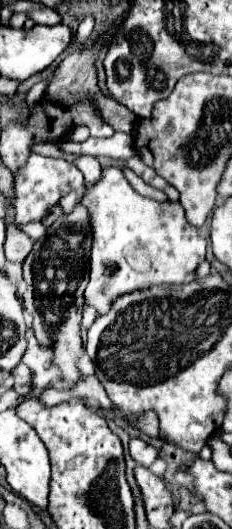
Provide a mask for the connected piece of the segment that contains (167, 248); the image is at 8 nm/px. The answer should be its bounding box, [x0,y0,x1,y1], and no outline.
[80,168,206,314]

